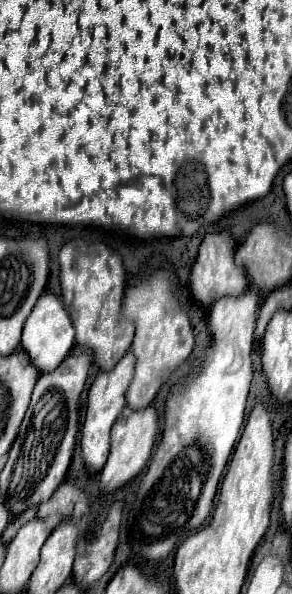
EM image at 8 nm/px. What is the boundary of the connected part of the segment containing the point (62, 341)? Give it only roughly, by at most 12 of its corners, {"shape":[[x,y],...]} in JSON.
{"shape":[[45,291],[21,345],[49,373],[75,345],[61,299]]}

